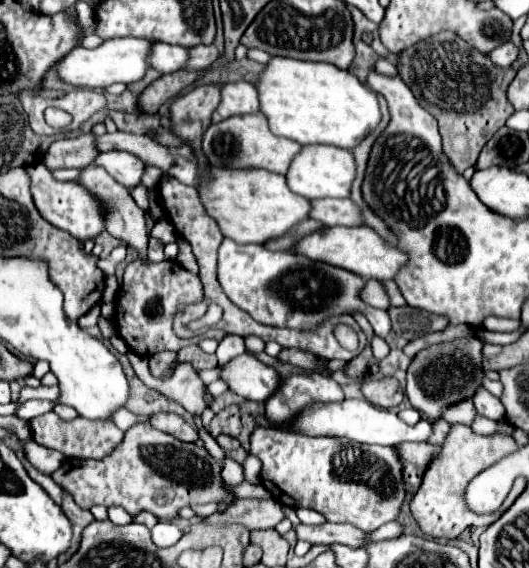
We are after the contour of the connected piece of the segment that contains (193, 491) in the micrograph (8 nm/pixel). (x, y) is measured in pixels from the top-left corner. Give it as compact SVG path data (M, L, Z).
M135 423L125 431L125 437L121 445L117 445L109 455L105 455L101 461L93 459L65 458L59 471L53 473L53 479L73 495L75 503L81 509L91 509L93 505L121 505L125 511L135 517L141 511L149 511L159 519L171 519L177 515L181 507L189 505L203 505L211 501L227 501L231 503L235 497L227 493L221 483L221 463L209 457L209 453L203 447L197 447L193 443L183 443L159 429L149 427L149 423Z

